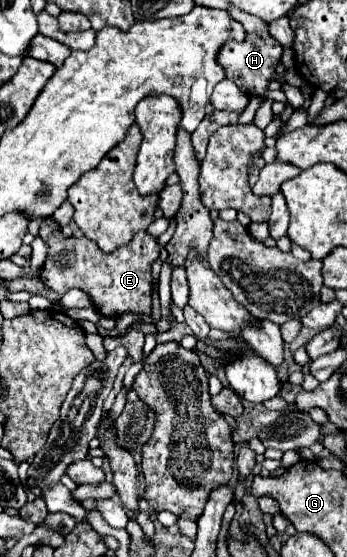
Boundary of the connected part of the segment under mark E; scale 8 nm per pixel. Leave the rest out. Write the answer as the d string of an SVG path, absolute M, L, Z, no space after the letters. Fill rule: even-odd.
M47 218L41 228L39 236L47 242L49 252L43 264L41 282L57 292L65 294L71 288L85 290L95 304L95 310L109 318L119 318L123 312L151 312L151 294L153 294L153 278L151 278L151 264L159 258L159 246L153 236L145 232L137 232L125 248L117 248L117 252L107 254L87 238L65 238L61 234L59 224L53 218Z

